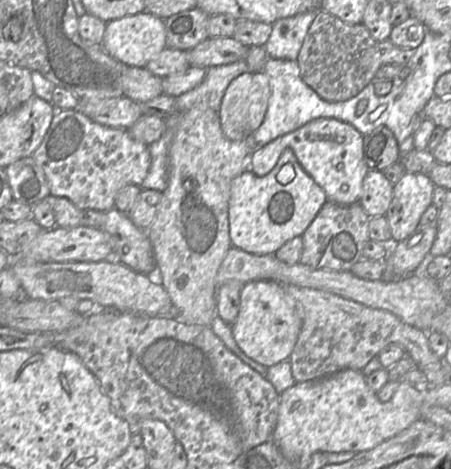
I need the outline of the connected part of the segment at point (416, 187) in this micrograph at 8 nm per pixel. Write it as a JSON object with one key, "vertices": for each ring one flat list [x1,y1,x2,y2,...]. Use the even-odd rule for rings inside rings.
{"vertices":[[405,172,394,185,393,199,385,214,392,243,416,231,425,210,432,205,435,185,427,174]]}

